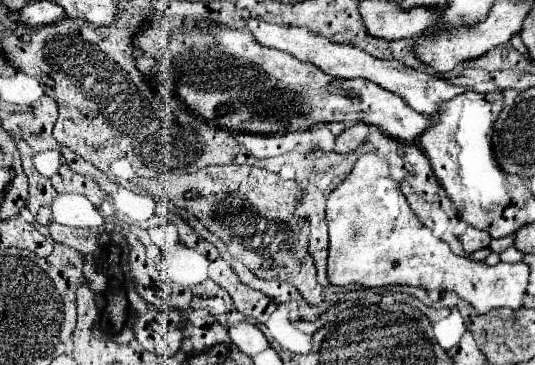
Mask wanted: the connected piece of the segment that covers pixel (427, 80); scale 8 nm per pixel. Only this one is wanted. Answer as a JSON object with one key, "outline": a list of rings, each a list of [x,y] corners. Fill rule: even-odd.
{"outline":[[[261,19],[249,21],[249,27],[251,27],[253,37],[255,37],[257,43],[261,43],[265,47],[273,47],[273,49],[285,51],[285,53],[291,53],[291,55],[295,55],[301,61],[317,65],[321,71],[325,71],[325,73],[329,73],[333,77],[343,77],[343,79],[357,79],[357,77],[361,77],[361,79],[369,79],[373,83],[385,87],[387,91],[403,97],[409,103],[409,107],[413,107],[419,113],[433,115],[437,111],[437,107],[439,107],[441,101],[453,99],[457,93],[465,91],[465,87],[449,85],[443,79],[431,77],[427,73],[419,73],[419,71],[415,71],[415,69],[411,69],[411,67],[407,67],[407,65],[403,65],[399,61],[381,61],[381,59],[371,57],[369,53],[365,53],[365,51],[361,51],[357,47],[333,43],[333,41],[329,41],[325,37],[315,35],[307,27],[271,25],[271,23],[265,23]]]}

